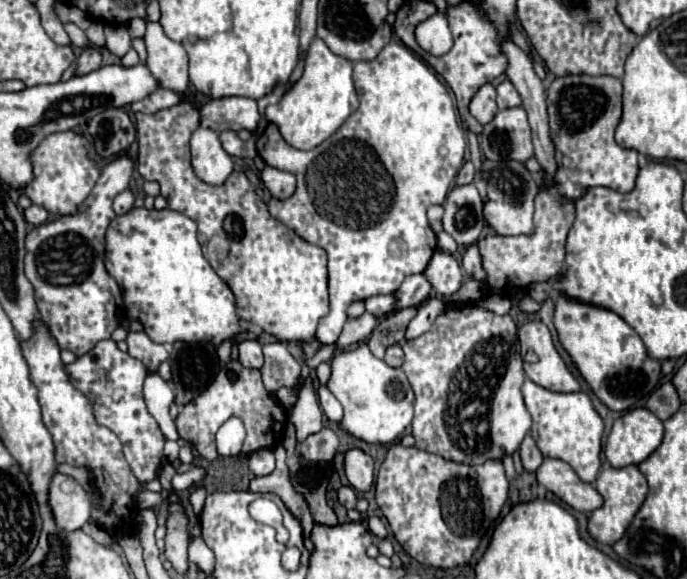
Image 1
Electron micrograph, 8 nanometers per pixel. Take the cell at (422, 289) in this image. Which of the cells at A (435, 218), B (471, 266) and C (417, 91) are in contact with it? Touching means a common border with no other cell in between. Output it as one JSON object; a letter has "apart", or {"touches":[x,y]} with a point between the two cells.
{"A":"apart","B":"apart","C":{"touches":[407,276]}}

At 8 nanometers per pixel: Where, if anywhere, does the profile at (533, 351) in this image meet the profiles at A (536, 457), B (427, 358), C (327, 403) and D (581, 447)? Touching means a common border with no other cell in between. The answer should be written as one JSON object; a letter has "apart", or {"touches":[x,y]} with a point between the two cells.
{"A":"apart","B":{"touches":[520,351]},"C":"apart","D":{"touches":[550,390]}}

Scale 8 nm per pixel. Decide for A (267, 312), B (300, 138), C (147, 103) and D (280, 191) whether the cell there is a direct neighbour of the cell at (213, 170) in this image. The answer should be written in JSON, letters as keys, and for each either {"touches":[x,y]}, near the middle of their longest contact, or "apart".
{"A":{"touches":[195,171]},"B":"apart","C":"apart","D":"apart"}

